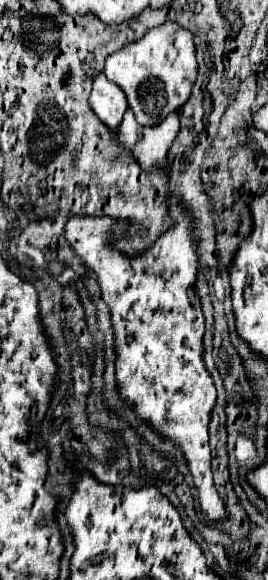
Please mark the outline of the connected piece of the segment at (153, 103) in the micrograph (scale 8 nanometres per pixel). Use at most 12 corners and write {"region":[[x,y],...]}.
{"region":[[168,20],[112,52],[104,74],[140,124],[186,104],[192,34]]}

